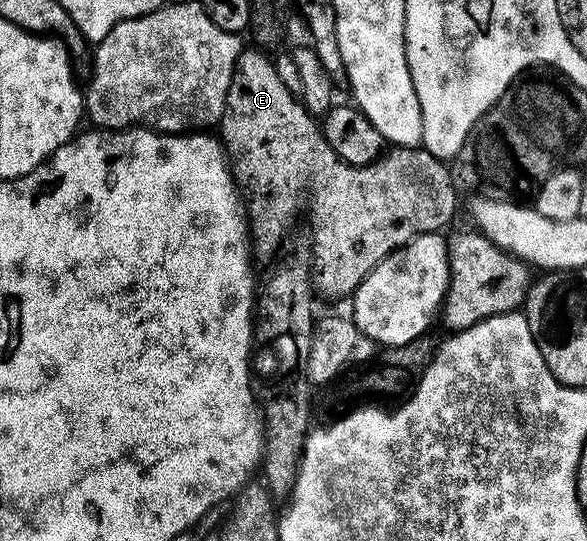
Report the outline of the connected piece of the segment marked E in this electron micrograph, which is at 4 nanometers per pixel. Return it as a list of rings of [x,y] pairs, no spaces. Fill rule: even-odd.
[[[247,46],[237,58],[235,73],[229,82],[229,94],[225,98],[223,118],[217,128],[231,174],[245,197],[249,239],[256,253],[278,249],[284,243],[283,235],[291,219],[302,210],[303,203],[307,203],[307,216],[311,219],[309,245],[314,287],[318,291],[320,288],[327,296],[350,297],[359,289],[360,282],[389,254],[418,236],[444,231],[443,227],[455,216],[457,189],[452,169],[422,146],[388,147],[382,156],[365,166],[345,162],[329,146],[300,97],[281,82],[272,57],[264,54],[258,47]]]

